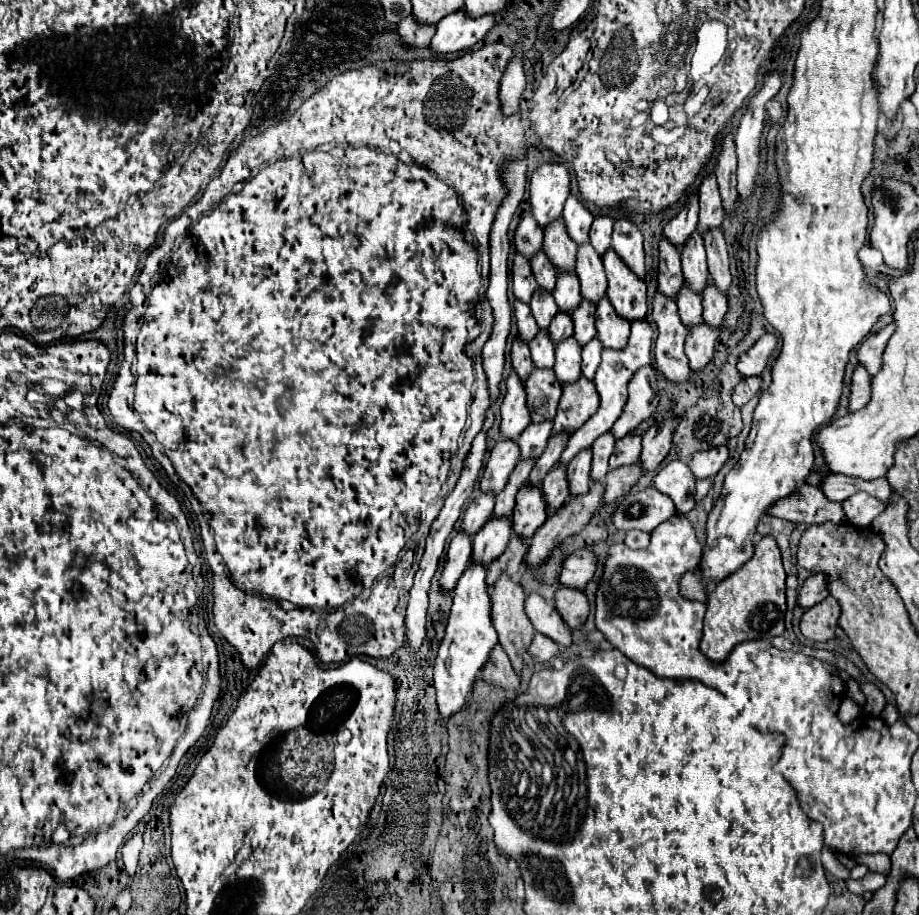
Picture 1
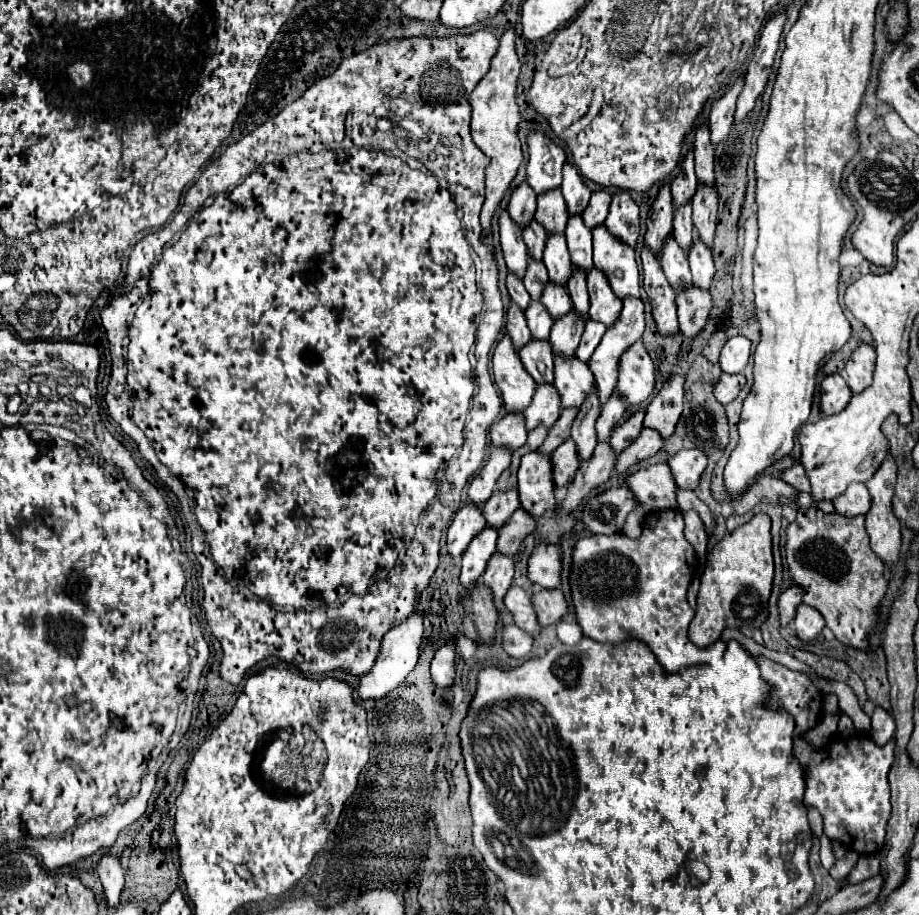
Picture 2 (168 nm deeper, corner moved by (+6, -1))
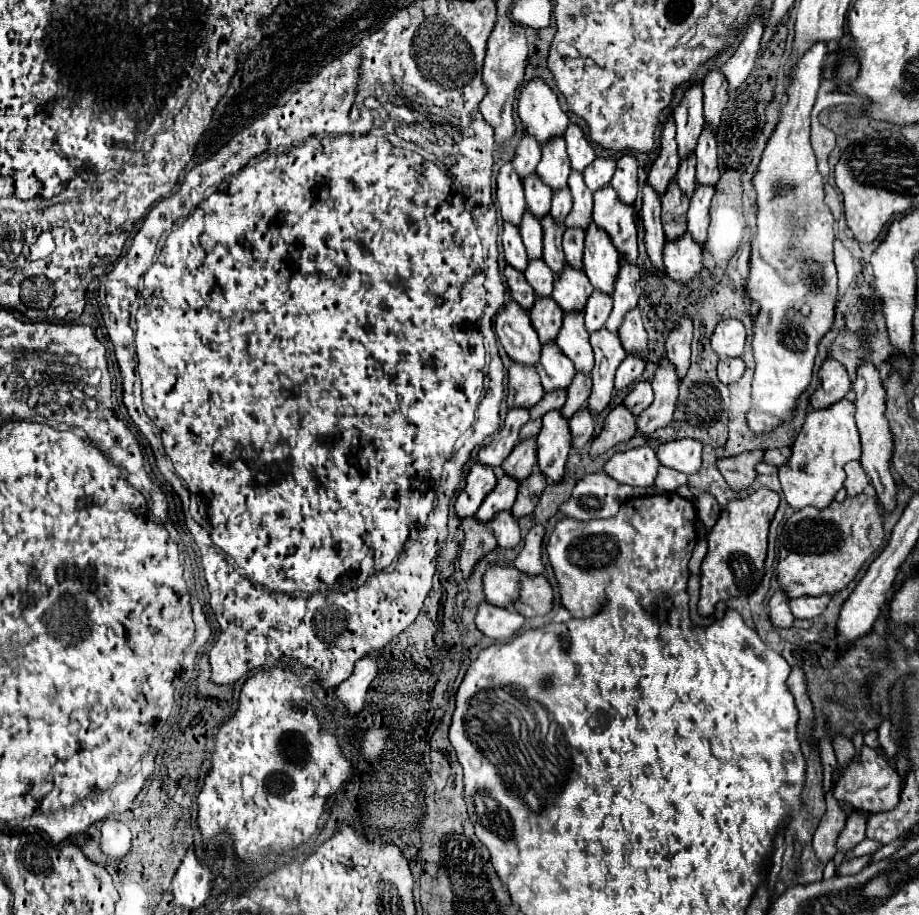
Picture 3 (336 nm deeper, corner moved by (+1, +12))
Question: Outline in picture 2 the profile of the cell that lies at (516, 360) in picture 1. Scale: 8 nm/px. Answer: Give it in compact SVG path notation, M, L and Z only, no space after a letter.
M510 302L510 308L506 312L506 332L512 338L516 350L520 350L530 340L530 328L526 326L524 312L518 310L518 306L514 306L514 302Z

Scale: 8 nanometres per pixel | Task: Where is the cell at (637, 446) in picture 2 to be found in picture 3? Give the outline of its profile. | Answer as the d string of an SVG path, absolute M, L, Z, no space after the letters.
M665 357L661 359L651 385L653 385L655 401L649 405L647 411L643 411L637 417L637 429L643 437L651 435L659 427L667 427L673 421L673 409L675 409L675 401L677 401L679 381Z

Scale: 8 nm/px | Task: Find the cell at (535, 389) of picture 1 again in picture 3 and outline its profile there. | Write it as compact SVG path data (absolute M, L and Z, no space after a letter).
M535 299L535 309L531 309L531 323L539 335L541 345L555 341L559 329L561 329L561 321L563 321L563 313L559 309L559 305L555 305L555 301L539 301Z

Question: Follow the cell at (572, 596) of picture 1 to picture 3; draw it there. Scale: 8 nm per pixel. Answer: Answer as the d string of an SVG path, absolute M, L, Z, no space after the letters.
M523 577L521 581L521 599L515 603L515 611L525 617L543 617L553 609L553 587L547 577Z

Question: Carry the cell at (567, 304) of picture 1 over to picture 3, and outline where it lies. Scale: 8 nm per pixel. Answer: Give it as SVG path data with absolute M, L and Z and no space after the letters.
M563 189L563 193L553 193L553 203L551 203L553 221L563 223L569 213L571 213L571 193L569 193L569 189Z

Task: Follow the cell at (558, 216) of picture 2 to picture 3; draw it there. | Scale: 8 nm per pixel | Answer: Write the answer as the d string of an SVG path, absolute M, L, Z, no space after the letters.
M563 139L551 141L551 145L543 147L543 157L537 165L537 175L545 185L549 185L553 191L567 189L571 167L567 165L567 151L563 145Z

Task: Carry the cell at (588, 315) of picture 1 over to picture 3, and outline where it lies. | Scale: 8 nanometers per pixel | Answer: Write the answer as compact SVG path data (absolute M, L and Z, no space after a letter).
M565 229L563 233L563 251L567 257L567 263L581 271L583 269L583 249L585 249L585 233L583 229Z

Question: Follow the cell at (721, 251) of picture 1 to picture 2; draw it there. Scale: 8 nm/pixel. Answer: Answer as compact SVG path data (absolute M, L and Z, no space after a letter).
M698 182L698 188L692 198L692 220L698 236L712 248L714 230L716 230L716 212L718 212L718 190L716 186L706 186Z

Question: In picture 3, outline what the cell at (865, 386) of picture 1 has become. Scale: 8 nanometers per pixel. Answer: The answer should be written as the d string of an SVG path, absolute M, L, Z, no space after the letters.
M827 359L821 365L819 379L821 379L821 383L819 383L817 391L811 397L811 403L813 403L815 409L831 407L833 403L847 397L847 393L851 391L849 375L847 375L845 367L835 359Z

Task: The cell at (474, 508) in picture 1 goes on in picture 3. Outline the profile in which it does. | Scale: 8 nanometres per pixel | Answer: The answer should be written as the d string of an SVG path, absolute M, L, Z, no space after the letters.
M509 409L503 427L491 439L487 439L487 443L479 449L479 455L477 455L479 463L497 471L501 463L509 457L513 447L517 445L519 431L527 421L529 421L527 409Z

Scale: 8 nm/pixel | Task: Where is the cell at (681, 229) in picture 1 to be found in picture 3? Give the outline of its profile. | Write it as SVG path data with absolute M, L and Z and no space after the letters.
M693 85L685 91L685 97L681 105L673 113L675 125L677 125L677 145L679 145L679 157L689 157L695 147L697 139L703 131L703 91L701 85Z

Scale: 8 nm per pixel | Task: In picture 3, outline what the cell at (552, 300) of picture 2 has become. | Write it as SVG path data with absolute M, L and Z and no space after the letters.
M547 215L541 221L541 225L543 225L543 231L545 231L545 239L543 239L543 243L545 243L545 247L543 247L543 261L547 263L547 267L555 275L559 275L559 273L563 273L563 269L567 265L567 261L563 257L563 249L561 249L561 235L565 231L565 225L555 225L551 221L551 215Z

